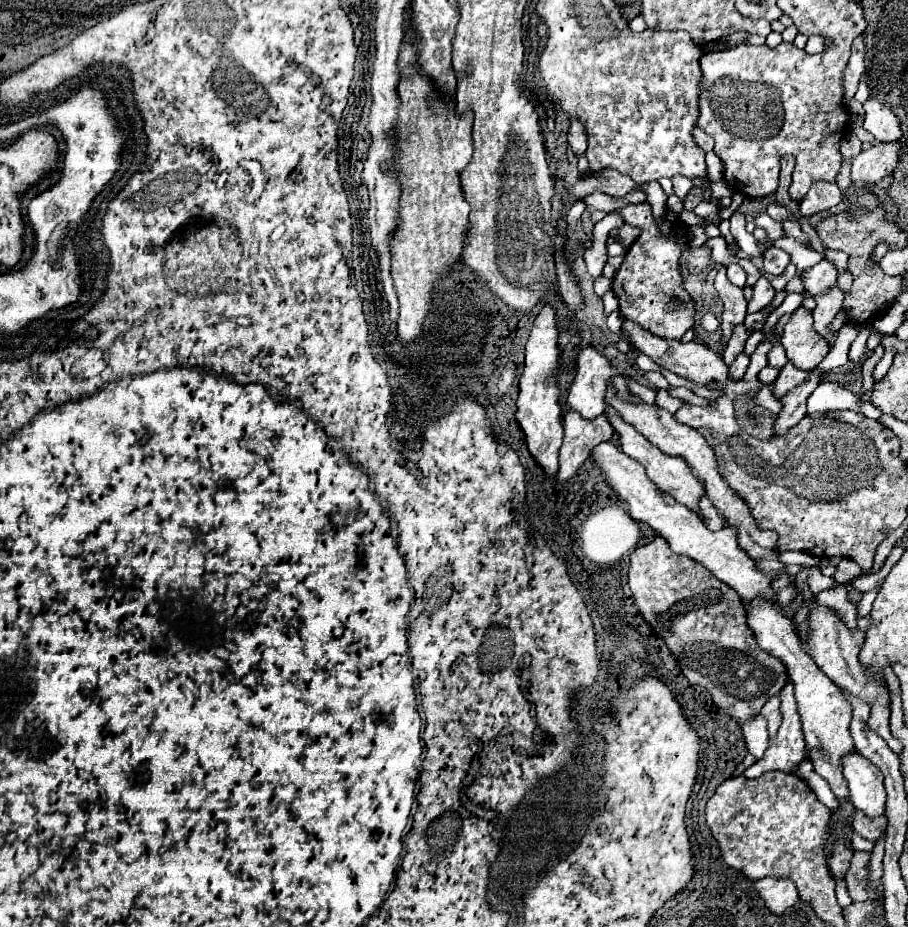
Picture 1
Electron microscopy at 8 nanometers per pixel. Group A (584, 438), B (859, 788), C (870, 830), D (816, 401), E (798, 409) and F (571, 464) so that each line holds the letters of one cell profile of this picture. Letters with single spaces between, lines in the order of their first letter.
A F
B
C
D
E

